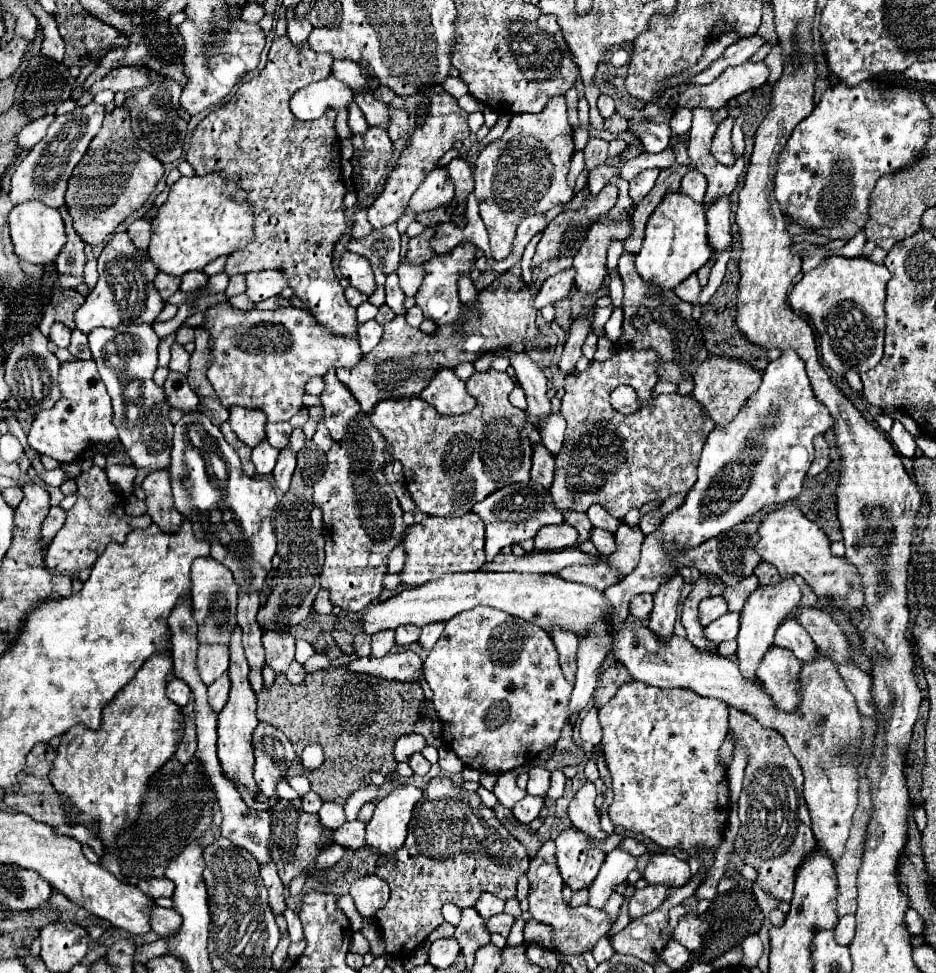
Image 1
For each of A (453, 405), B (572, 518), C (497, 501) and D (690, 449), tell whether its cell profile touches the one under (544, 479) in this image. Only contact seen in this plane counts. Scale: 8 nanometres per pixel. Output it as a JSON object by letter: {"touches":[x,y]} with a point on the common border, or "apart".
{"A":"apart","B":"apart","C":{"touches":[539,484]},"D":{"touches":[553,472]}}

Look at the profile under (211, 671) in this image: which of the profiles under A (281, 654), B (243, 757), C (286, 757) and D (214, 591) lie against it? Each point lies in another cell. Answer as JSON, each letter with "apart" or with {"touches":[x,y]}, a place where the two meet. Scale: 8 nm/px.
{"A":"apart","B":{"touches":[228,659]},"C":"apart","D":{"touches":[214,644]}}

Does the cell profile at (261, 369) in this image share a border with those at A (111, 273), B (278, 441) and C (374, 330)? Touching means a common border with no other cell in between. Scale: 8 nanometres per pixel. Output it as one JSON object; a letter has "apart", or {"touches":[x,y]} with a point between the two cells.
{"A":"apart","B":{"touches":[277,421]},"C":{"touches":[359,344]}}

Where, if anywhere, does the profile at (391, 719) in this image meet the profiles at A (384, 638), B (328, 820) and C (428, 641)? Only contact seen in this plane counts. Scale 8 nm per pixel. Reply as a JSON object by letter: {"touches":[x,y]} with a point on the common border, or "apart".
{"A":"apart","B":{"touches":[335,802]},"C":"apart"}

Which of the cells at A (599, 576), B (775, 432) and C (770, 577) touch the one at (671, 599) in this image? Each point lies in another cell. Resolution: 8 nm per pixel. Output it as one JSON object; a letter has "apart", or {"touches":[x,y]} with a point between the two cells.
{"A":"apart","B":{"touches":[664,583]},"C":"apart"}

